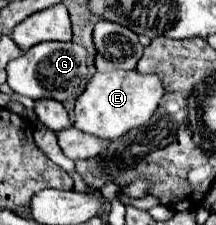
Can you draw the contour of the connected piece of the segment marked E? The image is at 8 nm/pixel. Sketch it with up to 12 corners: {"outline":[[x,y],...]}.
{"outline":[[136,69],[96,73],[74,127],[118,139],[150,121],[166,89]]}

